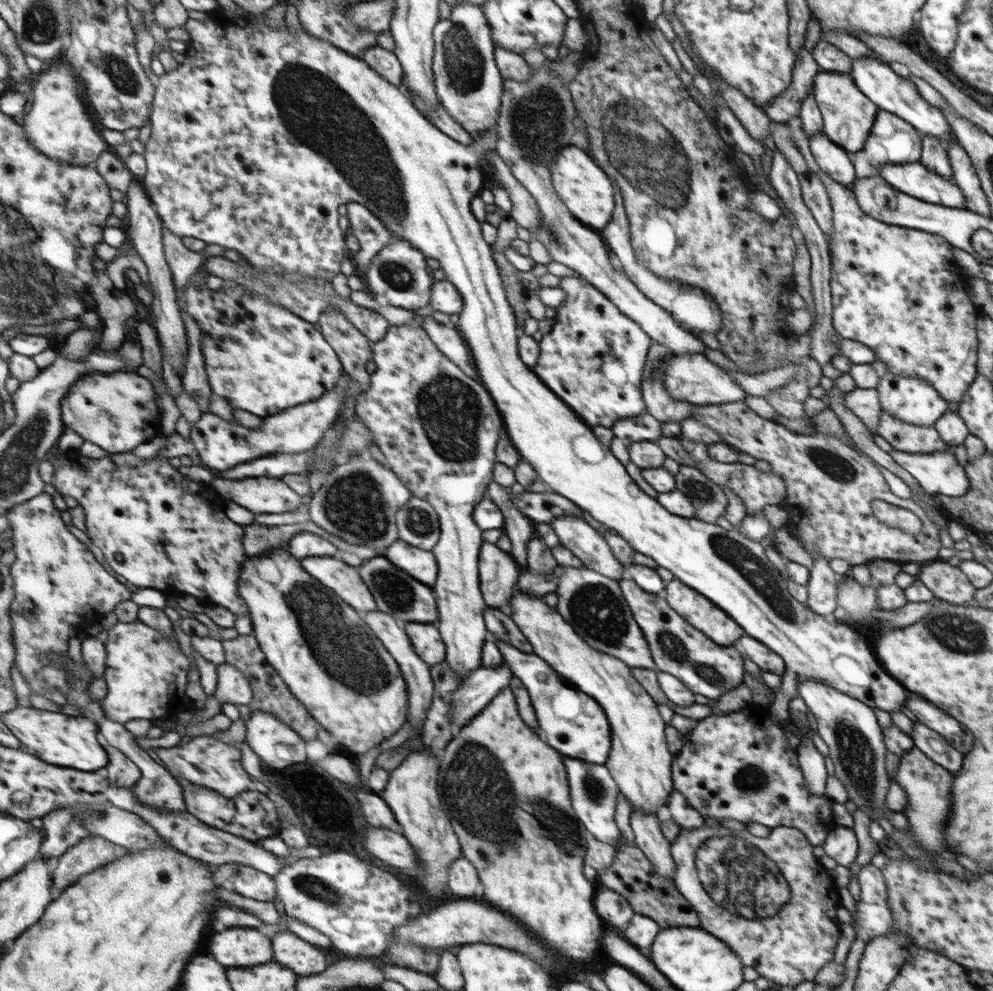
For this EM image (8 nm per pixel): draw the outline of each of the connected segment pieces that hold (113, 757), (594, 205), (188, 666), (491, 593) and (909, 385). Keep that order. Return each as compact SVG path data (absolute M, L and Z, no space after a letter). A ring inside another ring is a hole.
M102 734L102 744L106 744L106 748L110 748L110 764L108 764L108 768L104 768L108 772L106 776L112 783L120 787L135 787L143 776L140 766L136 762L132 762L121 748L110 746L110 742L106 740L104 734Z
M576 146L564 148L554 160L553 172L554 184L558 184L558 196L565 201L569 211L574 213L578 220L594 228L602 229L608 226L616 213L614 186L589 153L585 150L582 152Z
M119 620L107 633L109 692L102 701L110 719L124 724L136 718L153 722L164 714L188 717L197 712L196 700L188 694L194 660L182 650L180 640L165 636L141 620L130 623Z
M483 541L478 562L479 585L488 607L505 610L521 575L518 567L510 552L501 550L496 543Z
M887 371L880 379L880 382L878 382L876 391L878 391L879 403L882 410L912 425L933 426L948 411L949 401L943 398L941 393L929 381L918 377L903 377Z

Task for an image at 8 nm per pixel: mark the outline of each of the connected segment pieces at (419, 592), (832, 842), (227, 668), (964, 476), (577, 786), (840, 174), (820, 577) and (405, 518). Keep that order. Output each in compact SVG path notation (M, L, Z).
M370 558L360 566L362 580L374 588L374 596L378 596L378 606L380 611L388 612L392 616L398 616L397 620L404 626L406 622L414 621L421 624L436 624L438 620L438 608L436 597L431 586L418 582L404 570L396 568L386 558Z
M842 825L829 832L828 838L822 846L825 854L836 859L839 865L850 868L858 856L858 842L854 836L854 830Z
M227 662L219 666L218 690L214 696L218 698L221 705L229 702L249 706L255 700L254 685L244 671Z
M954 447L946 451L909 453L892 449L889 452L894 462L918 481L924 492L932 495L960 497L968 491L969 471L956 459Z
M564 758L566 764L566 773L569 784L570 798L572 798L571 806L585 825L586 830L595 839L604 841L614 846L614 842L618 840L620 832L618 832L617 822L614 822L614 810L617 810L620 796L620 786L613 779L607 766L600 764L588 764L589 761L574 760L574 758Z
M823 132L814 135L814 138L809 140L809 148L824 175L848 186L852 186L856 182L857 173L850 161L849 154L834 144L834 141L830 140Z
M815 556L813 559L814 569L809 572L806 605L815 613L826 616L838 606L838 581L843 576L831 570L826 558Z
M413 498L398 511L398 528L402 528L402 540L416 548L432 551L440 542L440 518L426 500Z

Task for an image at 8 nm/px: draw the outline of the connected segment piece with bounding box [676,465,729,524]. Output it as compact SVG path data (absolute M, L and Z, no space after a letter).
M690 465L680 466L680 472L676 476L676 488L694 506L694 518L715 524L718 518L725 516L729 504L728 496L718 484L710 482L705 474L700 474L698 468L690 468Z

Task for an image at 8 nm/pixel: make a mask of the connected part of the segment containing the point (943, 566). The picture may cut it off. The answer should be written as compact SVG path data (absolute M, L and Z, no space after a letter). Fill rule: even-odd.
M945 560L922 564L917 578L933 592L935 600L968 606L975 600L976 586L960 568L950 566Z

